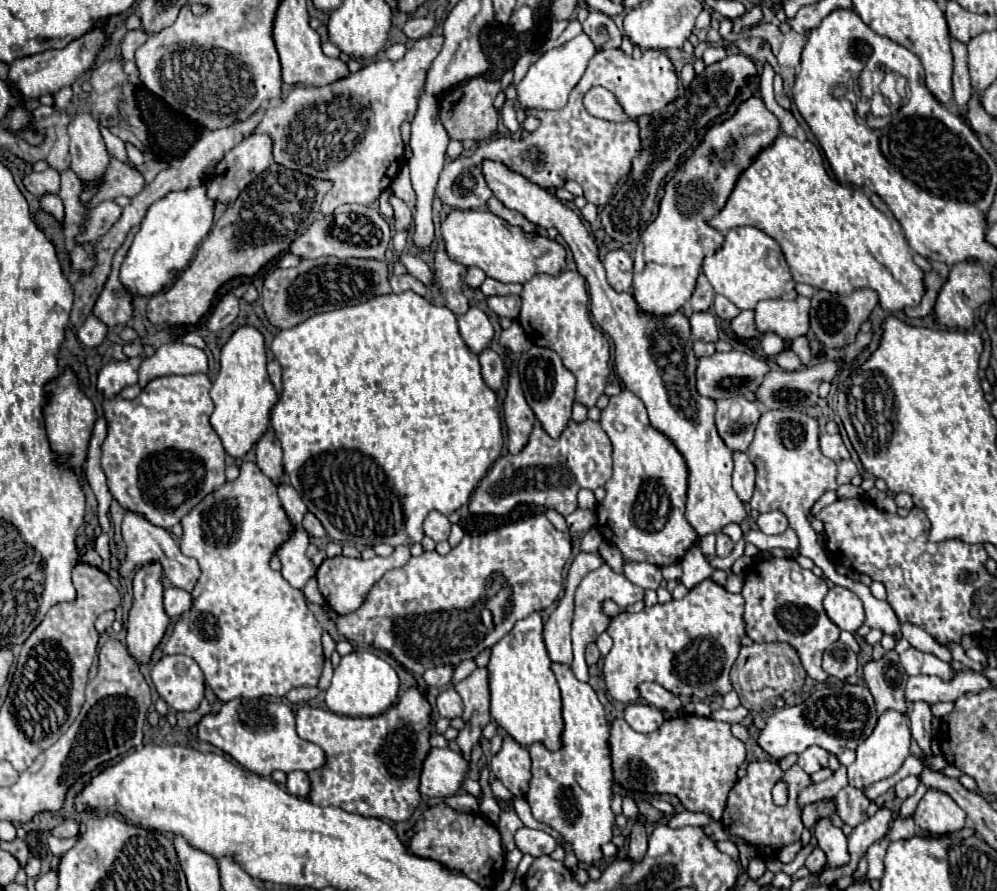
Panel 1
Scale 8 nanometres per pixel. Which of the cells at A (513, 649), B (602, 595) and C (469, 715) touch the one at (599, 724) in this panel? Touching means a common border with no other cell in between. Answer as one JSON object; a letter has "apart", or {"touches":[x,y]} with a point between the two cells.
{"A":{"touches":[561,715]},"B":{"touches":[576,676]},"C":"apart"}

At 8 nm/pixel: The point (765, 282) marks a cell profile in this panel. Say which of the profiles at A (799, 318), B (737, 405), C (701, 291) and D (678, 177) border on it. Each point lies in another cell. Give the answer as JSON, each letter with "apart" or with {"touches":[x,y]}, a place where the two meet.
{"A":{"touches":[769,299]},"B":"apart","C":{"touches":[709,283]},"D":{"touches":[713,254]}}

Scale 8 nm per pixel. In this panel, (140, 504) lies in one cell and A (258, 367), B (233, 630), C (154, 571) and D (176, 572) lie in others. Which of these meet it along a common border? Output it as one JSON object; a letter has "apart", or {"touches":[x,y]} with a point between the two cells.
{"A":{"touches":[212,425]},"B":{"touches":[201,500]},"C":"apart","D":{"touches":[148,519]}}

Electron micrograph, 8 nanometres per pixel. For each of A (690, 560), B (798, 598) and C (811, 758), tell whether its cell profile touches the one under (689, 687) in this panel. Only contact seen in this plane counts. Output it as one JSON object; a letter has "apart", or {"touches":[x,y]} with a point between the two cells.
{"A":{"touches":[699,582]},"B":{"touches":[743,613]},"C":"apart"}

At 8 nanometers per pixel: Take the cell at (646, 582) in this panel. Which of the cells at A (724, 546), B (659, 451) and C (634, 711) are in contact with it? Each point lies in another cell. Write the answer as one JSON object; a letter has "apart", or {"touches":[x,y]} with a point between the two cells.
{"A":"apart","B":{"touches":[644,561]},"C":"apart"}

